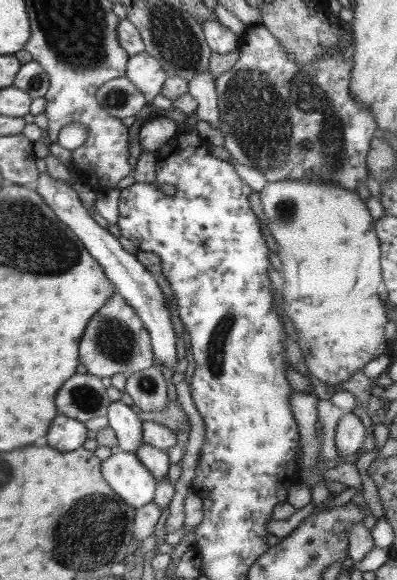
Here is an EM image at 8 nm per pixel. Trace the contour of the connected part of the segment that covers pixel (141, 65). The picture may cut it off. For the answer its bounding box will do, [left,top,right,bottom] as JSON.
[124,51,168,118]

